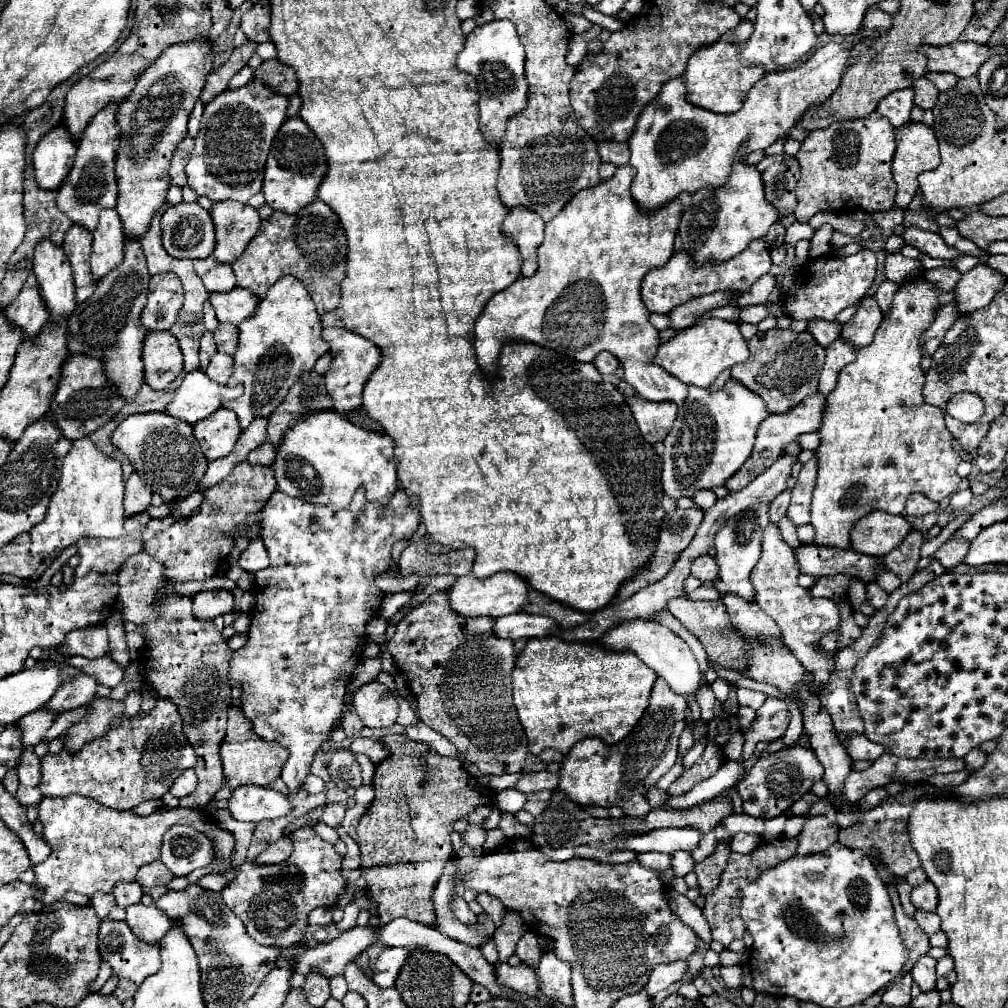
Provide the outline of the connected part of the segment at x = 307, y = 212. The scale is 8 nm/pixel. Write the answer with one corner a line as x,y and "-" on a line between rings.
322,201
306,205
300,213
288,215
274,211
268,219
262,221
256,237
248,243
240,259
232,263
236,281
240,287
250,289
260,299
266,295
266,289
274,285
284,275
298,277
308,289
312,301
316,303
318,315
332,311
340,301
340,281
344,275
346,261
346,237
338,219

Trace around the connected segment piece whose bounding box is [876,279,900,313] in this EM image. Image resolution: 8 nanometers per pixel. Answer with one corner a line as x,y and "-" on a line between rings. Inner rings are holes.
884,279
880,285
878,285
878,289
876,289
876,301
880,303
880,309
886,313
886,309
890,307
890,301
892,301
892,297
894,297
894,293
896,293
896,289
898,289
900,285
896,283
896,281
890,281
890,279

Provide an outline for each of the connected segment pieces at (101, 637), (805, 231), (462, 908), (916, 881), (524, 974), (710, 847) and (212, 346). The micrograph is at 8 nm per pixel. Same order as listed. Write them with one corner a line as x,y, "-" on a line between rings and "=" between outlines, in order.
104,625
94,627
82,627
74,629
66,635
66,641
60,645
60,649
66,657
82,655
86,659
98,659
108,653
108,633
=
796,221
786,229
785,242
796,244
800,240
811,240
814,234
815,230
809,224
=
452,897
452,901
450,901
450,909
452,909
452,913
462,921
462,923
474,923
476,921
476,915
470,911
470,907
468,907
468,903
462,899
462,897
=
920,867
920,869
914,869
914,871
910,871
910,873
906,875
906,881
908,881
908,885
910,885
910,887
920,887
920,885
924,885
928,879
926,879
926,873
924,873
924,869
=
500,963
496,967
496,981
498,981
500,987
512,989
514,993
522,993
522,995
528,995
528,997
536,997
538,995
536,973
528,965
512,967
508,963
=
711,830
710,832
702,835
702,839
696,849
691,853
695,863
700,863
708,856
710,856
717,846
715,832
=
210,331
204,333
202,341
200,341
200,369
204,371
208,367
210,357
216,353
216,343
214,343
214,335

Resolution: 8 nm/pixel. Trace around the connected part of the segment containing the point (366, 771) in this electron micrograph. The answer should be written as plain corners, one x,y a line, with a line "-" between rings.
356,754
356,759
358,760
358,763
362,770
363,784
371,784
375,772
374,764
364,754

